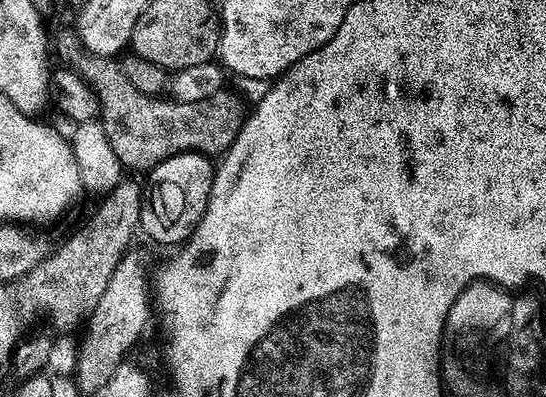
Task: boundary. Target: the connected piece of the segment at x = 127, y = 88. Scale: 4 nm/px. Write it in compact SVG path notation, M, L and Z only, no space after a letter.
M73 30L53 36L52 47L58 50L65 66L75 71L90 86L98 98L98 113L108 144L116 153L123 168L149 173L158 163L182 151L198 151L201 155L221 157L229 151L244 122L242 103L229 90L208 97L204 101L180 103L173 98L157 99L141 91L126 76L117 58L97 55L86 48Z

